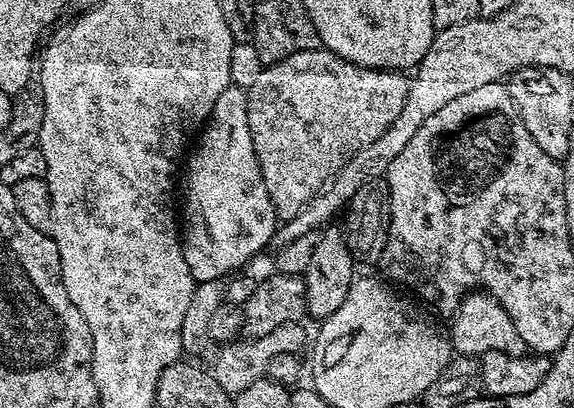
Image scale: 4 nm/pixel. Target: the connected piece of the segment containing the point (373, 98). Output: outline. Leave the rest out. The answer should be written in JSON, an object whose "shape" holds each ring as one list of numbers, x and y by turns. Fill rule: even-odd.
{"shape":[[322,46,289,54,289,58,268,64,259,71,263,72,257,73,251,88,246,89,249,134,253,134,253,150,261,166,261,178,265,178,265,190,269,190,276,217,284,222,326,188,347,159,393,126,393,118,397,118,404,106,409,82,400,71,362,68]]}

